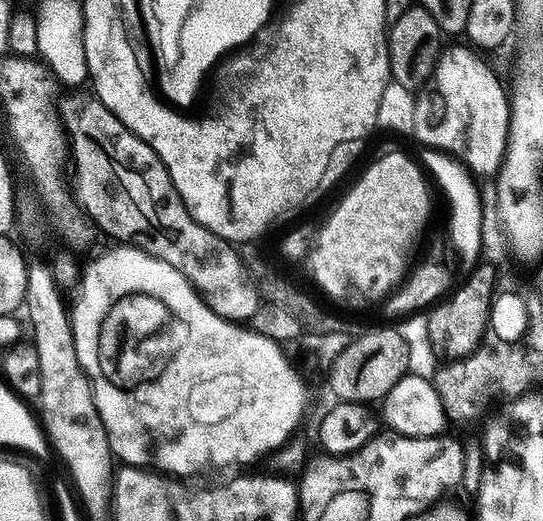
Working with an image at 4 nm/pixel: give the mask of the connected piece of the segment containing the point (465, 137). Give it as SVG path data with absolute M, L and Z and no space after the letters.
M452 46L449 50L447 47L436 61L436 71L432 74L430 85L415 95L412 134L418 141L425 142L422 143L425 147L444 151L453 158L459 159L473 175L492 174L499 166L501 169L505 165L504 153L508 151L510 98L506 93L505 83L503 86L496 79L491 68L479 58L481 55L475 49L464 46Z

